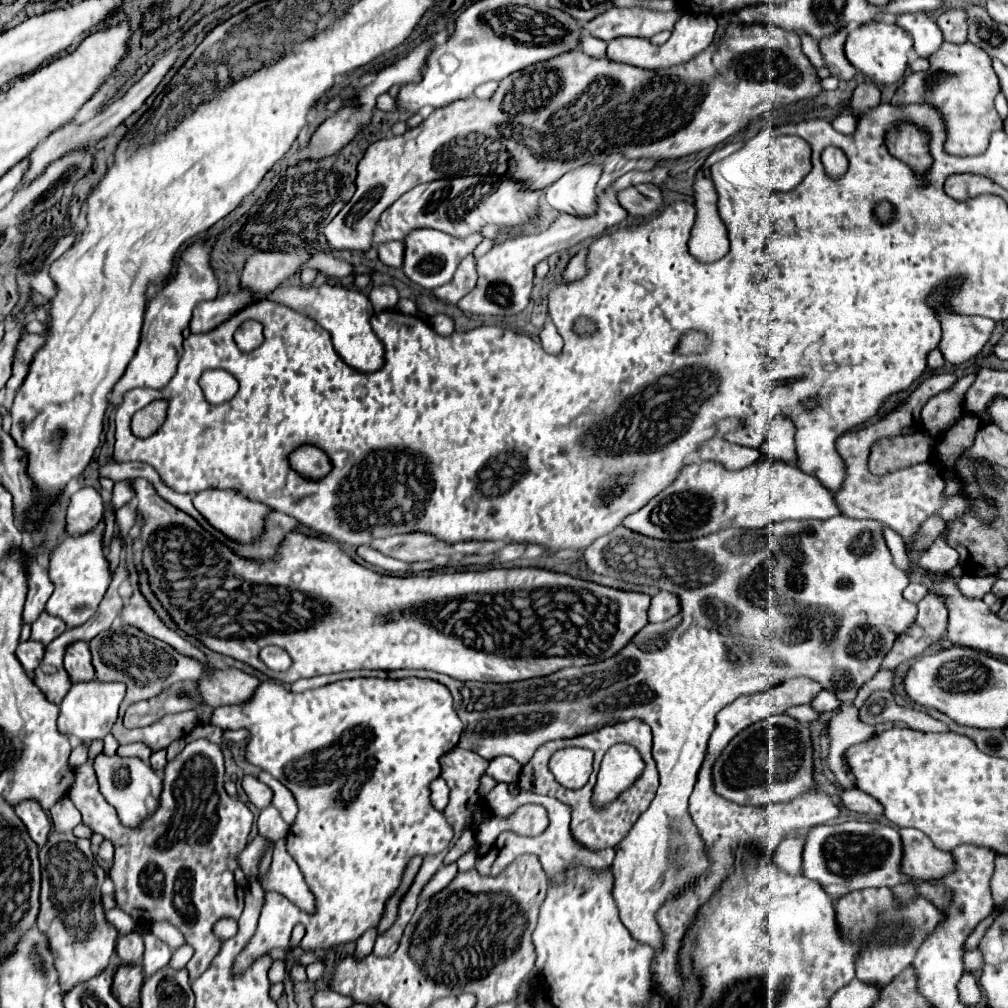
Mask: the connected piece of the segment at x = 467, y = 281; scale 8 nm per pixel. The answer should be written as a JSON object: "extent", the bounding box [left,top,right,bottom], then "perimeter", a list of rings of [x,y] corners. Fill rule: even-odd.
{"extent":[434,264,476,304],"perimeter":[[[460,264],[454,278],[436,288],[434,290],[434,296],[444,300],[444,302],[450,302],[450,304],[456,304],[460,298],[464,298],[472,288],[476,286],[476,264]]]}

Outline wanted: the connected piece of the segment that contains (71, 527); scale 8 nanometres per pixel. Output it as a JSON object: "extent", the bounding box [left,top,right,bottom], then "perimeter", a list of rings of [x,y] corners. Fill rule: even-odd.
{"extent":[68,488,104,534],"perimeter":[[[80,488],[72,494],[68,506],[68,534],[84,534],[92,530],[104,514],[104,500],[96,488]]]}

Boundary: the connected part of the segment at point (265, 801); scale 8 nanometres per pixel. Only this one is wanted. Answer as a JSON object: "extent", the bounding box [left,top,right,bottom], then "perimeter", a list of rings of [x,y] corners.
{"extent":[242,776,272,810],"perimeter":[[[244,776],[242,778],[242,786],[244,786],[244,792],[248,794],[250,802],[256,808],[264,810],[264,808],[270,806],[270,802],[272,802],[272,790],[266,784],[262,784],[260,780],[256,780],[256,776]]]}

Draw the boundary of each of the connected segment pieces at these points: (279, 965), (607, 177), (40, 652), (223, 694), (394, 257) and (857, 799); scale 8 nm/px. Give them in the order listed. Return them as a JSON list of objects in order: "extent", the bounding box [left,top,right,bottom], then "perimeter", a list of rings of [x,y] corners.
[{"extent":[268,960,286,982],"perimeter":[[[276,960],[276,962],[272,964],[272,968],[270,968],[268,976],[270,976],[270,982],[284,982],[284,978],[286,978],[286,968],[284,968],[284,962]]]},{"extent":[598,154,656,190],"perimeter":[[[610,154],[602,164],[604,164],[604,172],[602,172],[602,178],[598,182],[598,190],[606,190],[616,178],[620,178],[622,174],[626,174],[630,170],[648,170],[648,168],[656,166],[656,162],[652,158],[628,160],[620,154]]]},{"extent":[16,640,44,678],"perimeter":[[[36,640],[20,642],[18,648],[16,648],[16,656],[18,656],[22,668],[26,670],[26,674],[32,678],[32,672],[36,668],[36,664],[40,664],[40,660],[44,656],[44,644],[40,644]]]},{"extent":[200,668,260,706],"perimeter":[[[236,668],[218,670],[212,676],[200,678],[200,688],[204,700],[210,706],[228,706],[228,704],[242,704],[252,698],[260,680]]]},{"extent":[378,242,404,266],"perimeter":[[[386,242],[378,246],[380,252],[380,260],[388,266],[400,266],[402,258],[404,258],[404,242]]]},{"extent":[840,790,882,814],"perimeter":[[[848,790],[840,794],[840,800],[846,808],[850,808],[852,812],[860,812],[860,814],[882,814],[882,806],[872,800],[872,796],[860,792],[860,790]]]}]

